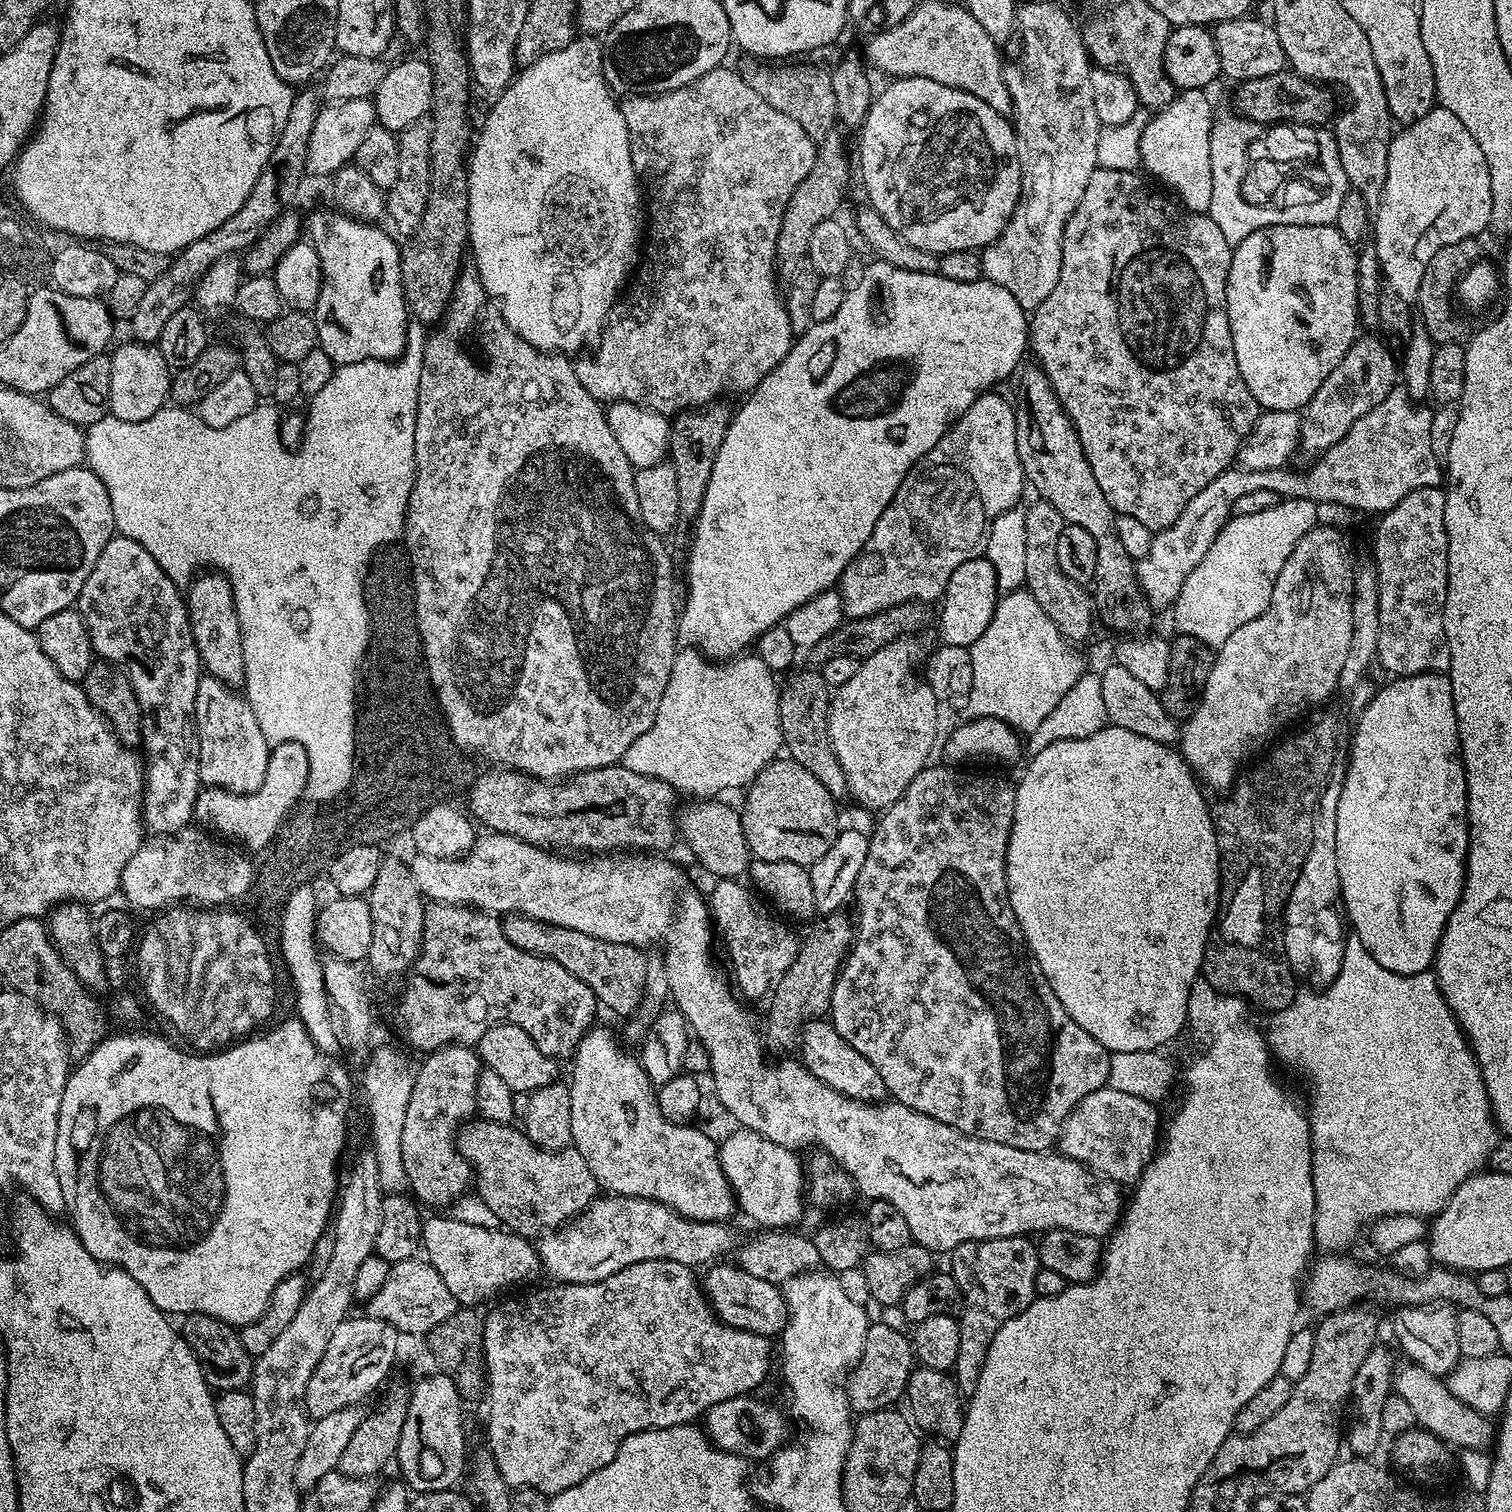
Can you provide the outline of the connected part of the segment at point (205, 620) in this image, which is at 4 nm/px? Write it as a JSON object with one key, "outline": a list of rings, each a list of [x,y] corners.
{"outline":[[[215,570],[205,571],[188,585],[186,603],[188,621],[192,627],[192,637],[200,655],[203,671],[218,678],[218,682],[239,689],[244,682],[246,662],[242,654],[242,626],[238,622],[238,610],[230,582]]]}

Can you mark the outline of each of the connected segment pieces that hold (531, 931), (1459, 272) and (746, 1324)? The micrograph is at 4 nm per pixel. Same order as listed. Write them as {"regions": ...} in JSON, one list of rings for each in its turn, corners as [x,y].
{"regions":[[[[508,914],[502,920],[506,938],[518,946],[518,950],[526,950],[526,954],[534,954],[542,958],[550,958],[558,962],[574,974],[596,995],[597,1001],[604,1004],[612,1012],[620,1016],[628,1016],[640,1004],[644,996],[644,983],[648,980],[648,964],[644,961],[645,953],[632,944],[622,942],[606,942],[602,938],[594,938],[590,934],[582,934],[582,930],[570,930],[566,926],[554,926],[541,920],[531,920],[529,916]]],[[[1475,237],[1447,243],[1430,258],[1429,265],[1426,266],[1425,273],[1422,274],[1415,307],[1419,323],[1426,326],[1426,332],[1433,343],[1461,344],[1471,337],[1472,329],[1470,330],[1465,320],[1456,314],[1452,309],[1452,304],[1454,306],[1454,295],[1459,280],[1481,257],[1478,243],[1480,242]]],[[[716,1262],[702,1276],[702,1287],[712,1311],[726,1326],[734,1326],[738,1330],[753,1332],[769,1338],[779,1337],[788,1327],[788,1307],[779,1284],[771,1284],[763,1278],[754,1278],[754,1274],[746,1274],[735,1263]]]]}

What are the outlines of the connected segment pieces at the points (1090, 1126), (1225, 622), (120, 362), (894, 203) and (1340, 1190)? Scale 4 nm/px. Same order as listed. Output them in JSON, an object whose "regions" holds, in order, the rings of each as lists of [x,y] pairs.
{"regions":[[[[1109,1086],[1094,1090],[1094,1094],[1086,1094],[1086,1098],[1082,1098],[1082,1102],[1078,1102],[1066,1118],[1064,1129],[1060,1131],[1059,1151],[1092,1172],[1115,1180],[1121,1186],[1135,1185],[1158,1151],[1156,1135],[1159,1132],[1161,1135],[1162,1132],[1158,1109],[1160,1108],[1155,1103],[1134,1097],[1133,1094],[1124,1094],[1121,1090],[1114,1090]]],[[[1281,499],[1278,506],[1270,510],[1258,510],[1258,514],[1233,516],[1228,525],[1221,530],[1218,538],[1214,538],[1214,546],[1206,550],[1206,558],[1190,570],[1190,578],[1182,582],[1182,590],[1176,603],[1170,609],[1172,620],[1176,623],[1175,631],[1182,636],[1193,636],[1198,642],[1207,644],[1215,650],[1220,647],[1238,626],[1246,626],[1246,622],[1254,622],[1266,606],[1270,606],[1270,594],[1274,594],[1274,582],[1278,574],[1282,574],[1282,566],[1286,566],[1286,558],[1294,554],[1294,546],[1314,527],[1312,520],[1318,511],[1317,505],[1311,500]]],[[[127,343],[121,348],[113,347],[110,352],[108,410],[111,415],[122,418],[122,422],[146,422],[146,418],[169,403],[173,369],[168,367],[156,344]]],[[[906,76],[896,78],[891,81],[889,88],[879,89],[878,95],[873,99],[872,105],[869,106],[869,112],[865,116],[863,124],[858,129],[860,135],[860,168],[858,164],[858,176],[864,179],[864,192],[868,195],[867,203],[874,210],[878,210],[878,214],[882,214],[882,218],[886,218],[886,222],[890,222],[892,229],[897,232],[901,240],[910,242],[910,246],[918,246],[918,250],[926,250],[933,254],[943,254],[946,252],[961,252],[962,250],[970,250],[971,252],[983,250],[989,244],[993,244],[998,237],[1003,234],[1004,227],[1008,224],[1008,219],[1014,214],[1016,203],[1020,200],[1020,163],[1018,162],[1018,146],[1016,145],[1016,130],[1010,123],[1009,117],[998,114],[994,110],[990,110],[990,106],[986,106],[986,102],[982,102],[982,98],[974,98],[974,94],[966,94],[957,88],[946,86],[942,82],[934,82],[930,78],[922,78],[921,76]]],[[[1355,934],[1344,941],[1344,957],[1340,971],[1333,980],[1325,983],[1321,992],[1300,992],[1281,1012],[1272,1016],[1266,1027],[1266,1039],[1271,1052],[1277,1061],[1297,1068],[1308,1079],[1308,1092],[1312,1097],[1306,1100],[1308,1121],[1312,1127],[1312,1177],[1314,1178],[1314,1206],[1316,1221],[1314,1222],[1314,1241],[1324,1247],[1328,1254],[1344,1254],[1348,1247],[1360,1236],[1360,1231],[1380,1220],[1383,1216],[1419,1216],[1431,1218],[1439,1214],[1450,1202],[1454,1190],[1462,1186],[1469,1176],[1481,1171],[1487,1163],[1488,1155],[1496,1149],[1502,1139],[1502,1133],[1496,1119],[1492,1117],[1492,1103],[1476,1065],[1476,1056],[1472,1053],[1472,1045],[1464,1029],[1456,1020],[1456,1015],[1444,1001],[1444,995],[1436,981],[1435,971],[1419,972],[1403,976],[1397,972],[1386,970],[1386,966],[1378,966],[1362,946]]]]}

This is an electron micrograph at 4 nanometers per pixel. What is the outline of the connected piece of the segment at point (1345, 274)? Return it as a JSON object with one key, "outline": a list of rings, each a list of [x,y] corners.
{"outline":[[[1279,224],[1269,228],[1254,230],[1241,244],[1232,249],[1232,261],[1228,271],[1228,285],[1226,286],[1226,302],[1228,303],[1228,321],[1230,322],[1230,334],[1234,342],[1234,358],[1238,358],[1238,370],[1242,374],[1242,382],[1254,394],[1254,398],[1260,403],[1261,409],[1273,412],[1274,410],[1290,410],[1295,412],[1302,410],[1314,398],[1314,390],[1326,382],[1330,370],[1342,362],[1346,350],[1358,339],[1356,324],[1361,323],[1360,307],[1358,306],[1358,262],[1357,249],[1338,230],[1330,224],[1315,224],[1314,226],[1294,226],[1293,224]]]}

